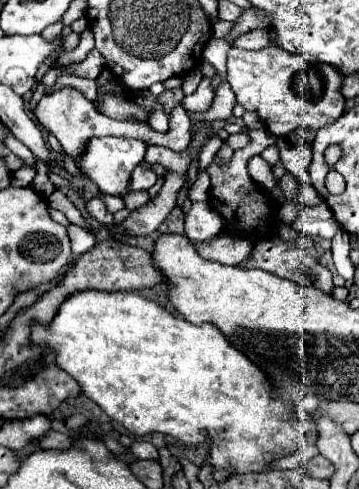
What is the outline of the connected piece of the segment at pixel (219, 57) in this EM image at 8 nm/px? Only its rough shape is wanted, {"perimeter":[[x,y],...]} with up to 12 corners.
{"perimeter":[[210,39],[204,47],[204,61],[218,71],[212,87],[226,79],[226,53],[234,41]]}

